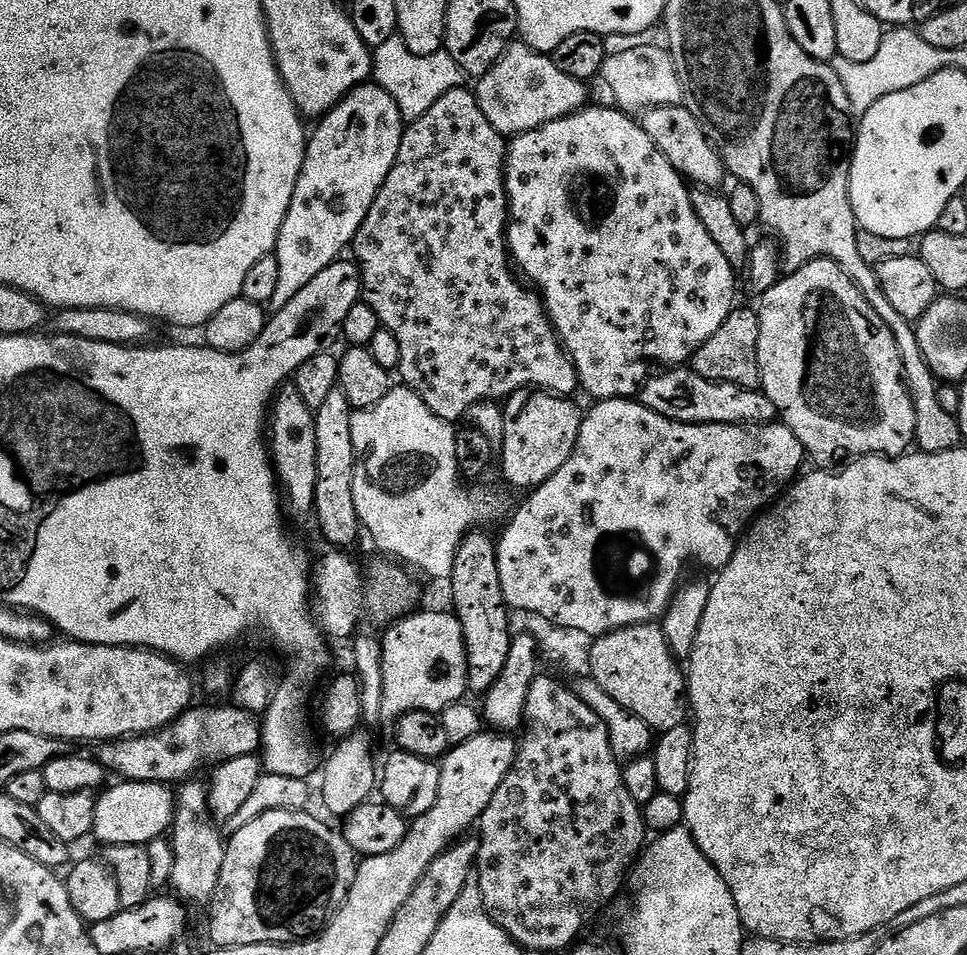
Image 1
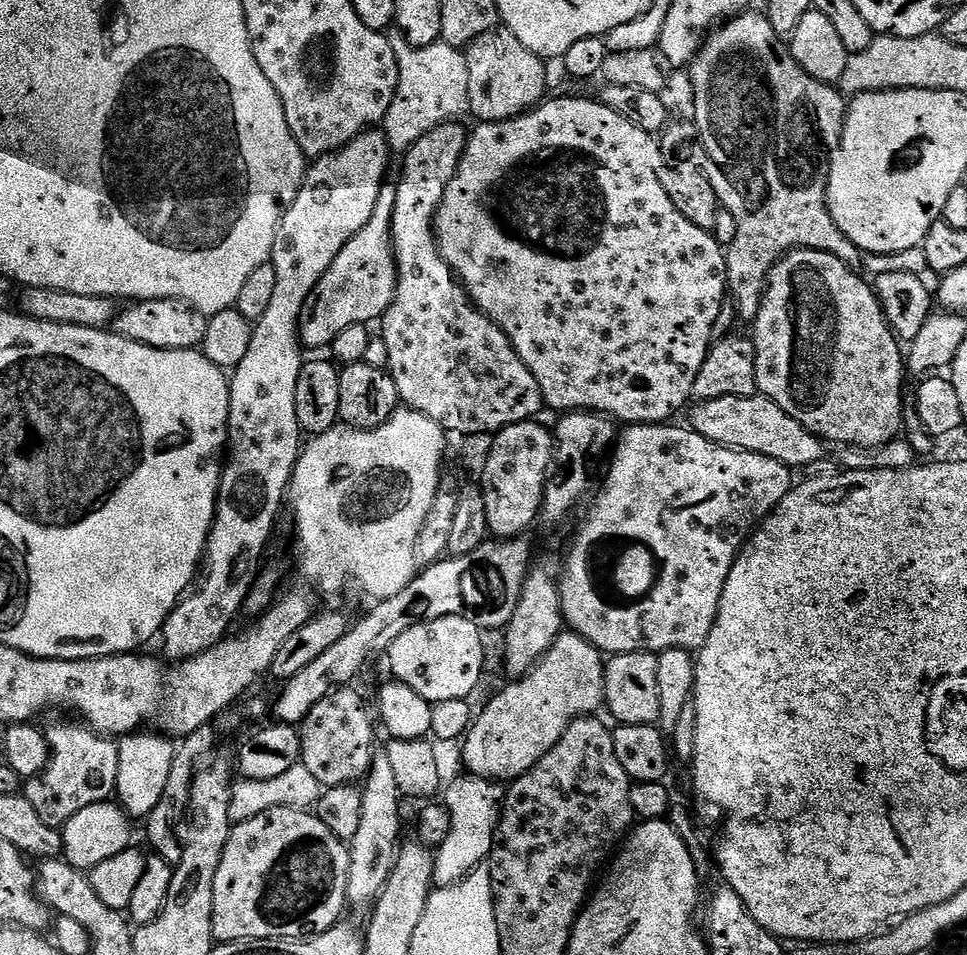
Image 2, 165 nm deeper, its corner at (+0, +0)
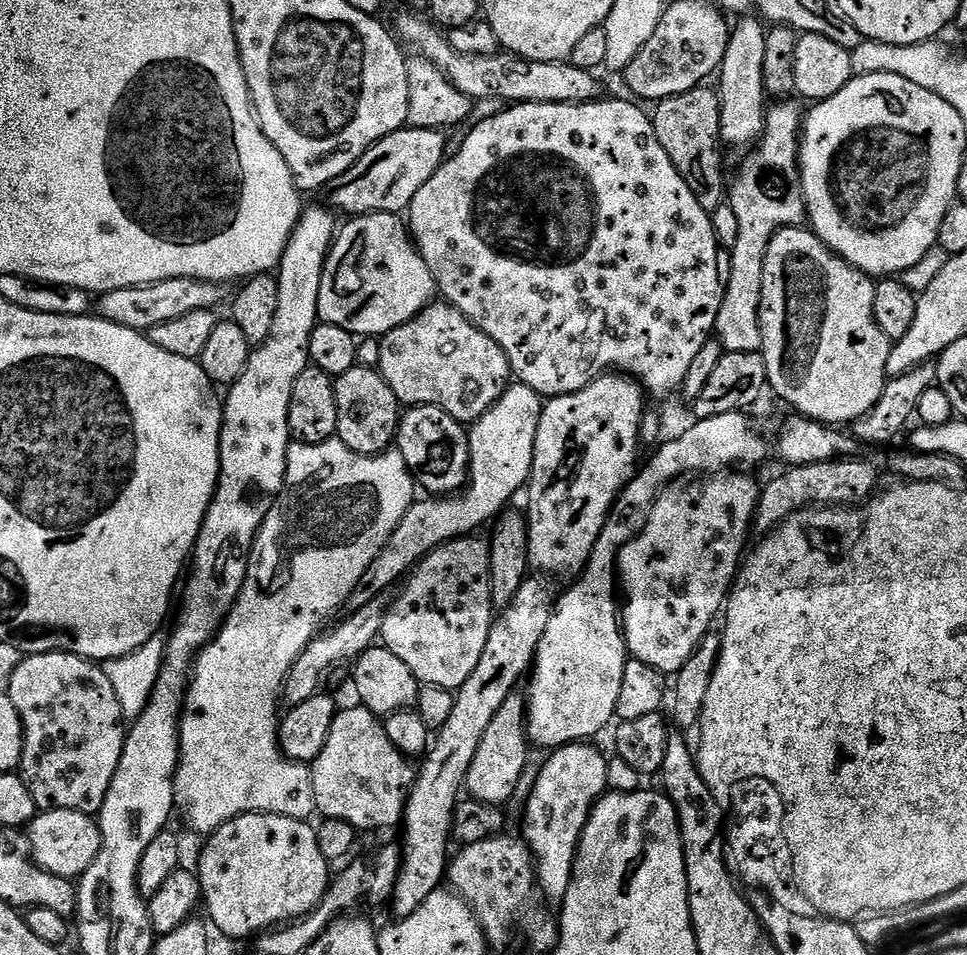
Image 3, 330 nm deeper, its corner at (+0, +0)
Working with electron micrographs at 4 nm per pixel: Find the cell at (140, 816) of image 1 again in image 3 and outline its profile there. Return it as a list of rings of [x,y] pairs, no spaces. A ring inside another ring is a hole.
[[[50,810],[41,811],[32,819],[31,824],[26,828],[26,844],[30,849],[30,855],[40,868],[53,872],[55,876],[67,876],[69,878],[79,878],[84,875],[85,870],[98,858],[100,849],[100,826],[93,817],[75,812],[74,810]]]

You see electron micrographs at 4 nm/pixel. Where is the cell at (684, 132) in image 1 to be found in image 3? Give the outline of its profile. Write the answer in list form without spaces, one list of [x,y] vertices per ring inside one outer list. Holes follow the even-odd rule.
[[[412,10],[401,11],[401,16],[396,20],[395,35],[405,49],[413,48],[415,55],[422,60],[429,60],[437,70],[455,86],[462,90],[462,94],[469,96],[472,101],[480,100],[508,100],[509,105],[513,104],[591,104],[594,100],[601,99],[600,84],[596,72],[578,70],[571,62],[555,60],[554,62],[538,62],[537,60],[527,60],[521,56],[511,54],[497,54],[494,56],[463,56],[460,52],[455,52],[449,42],[447,35],[442,34],[431,19],[423,20],[420,14]]]

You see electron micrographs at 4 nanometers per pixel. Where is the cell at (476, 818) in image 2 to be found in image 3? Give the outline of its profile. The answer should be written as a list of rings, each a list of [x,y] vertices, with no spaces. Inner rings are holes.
[[[517,690],[506,698],[506,702],[502,702],[498,714],[494,714],[494,722],[486,726],[486,734],[482,734],[482,742],[478,742],[478,754],[474,754],[474,762],[470,762],[470,770],[464,779],[464,788],[471,799],[504,806],[519,790],[524,767],[528,764],[528,748],[530,749],[526,731],[527,714],[525,693]]]

